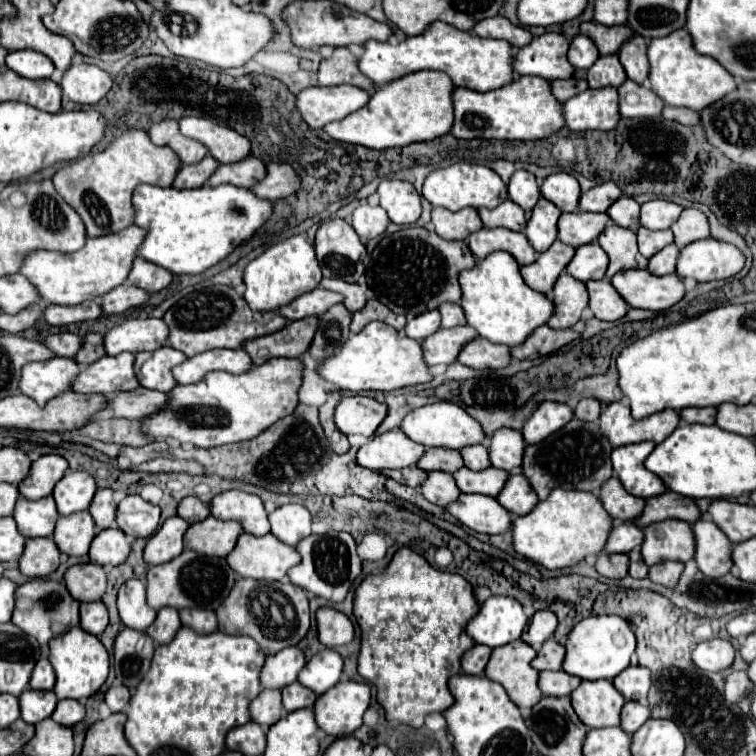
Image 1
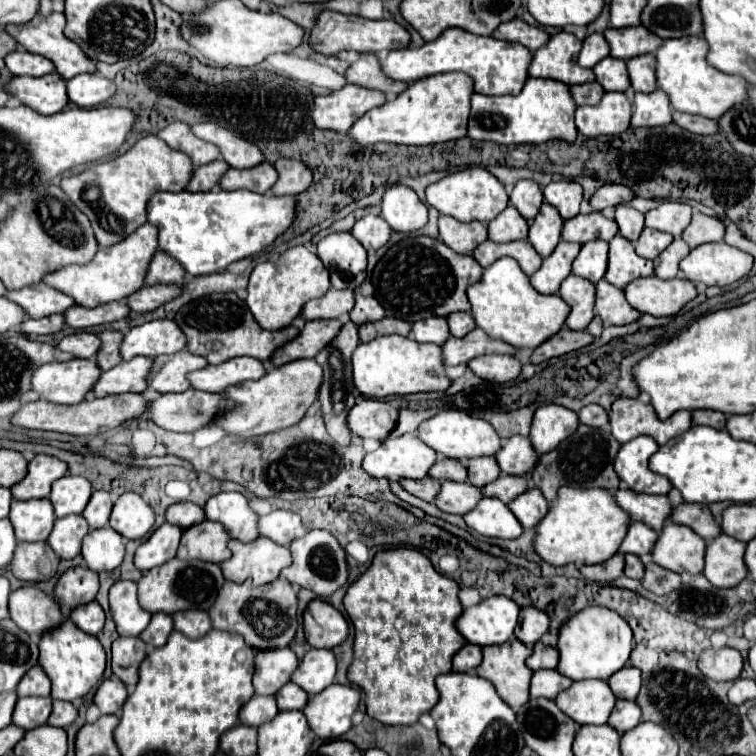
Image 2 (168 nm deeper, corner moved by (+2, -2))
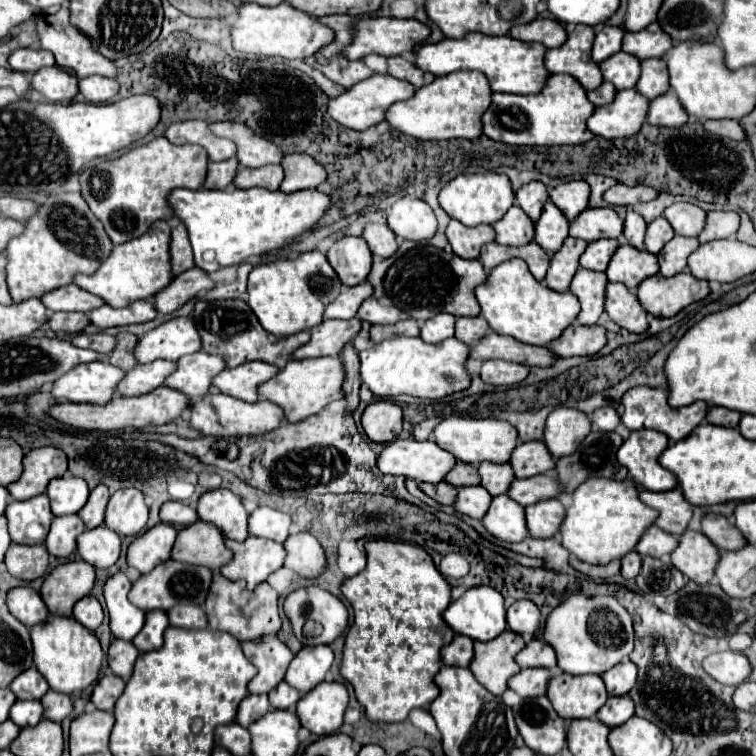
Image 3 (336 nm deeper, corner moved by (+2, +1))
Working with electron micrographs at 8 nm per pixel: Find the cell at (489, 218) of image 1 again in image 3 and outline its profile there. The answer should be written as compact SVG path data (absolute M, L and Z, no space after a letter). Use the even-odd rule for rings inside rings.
M519 206L509 208L509 212L493 224L495 232L497 232L497 240L503 246L523 246L529 244L533 240L535 234L535 224L531 222L531 218L527 214L523 214L523 210Z

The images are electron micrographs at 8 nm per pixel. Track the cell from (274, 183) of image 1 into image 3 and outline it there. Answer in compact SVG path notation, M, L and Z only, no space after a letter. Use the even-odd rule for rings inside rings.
M287 154L281 166L285 168L285 180L281 184L281 190L287 194L305 188L317 188L327 178L325 168L309 154Z

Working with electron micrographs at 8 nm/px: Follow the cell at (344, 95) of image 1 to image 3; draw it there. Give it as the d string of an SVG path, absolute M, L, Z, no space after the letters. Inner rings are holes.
M373 74L371 78L349 88L345 94L331 98L329 100L329 114L333 120L337 120L345 128L367 130L367 128L385 120L385 112L391 104L401 102L401 100L409 100L413 94L415 94L415 86L411 86L407 80L399 80L389 74Z

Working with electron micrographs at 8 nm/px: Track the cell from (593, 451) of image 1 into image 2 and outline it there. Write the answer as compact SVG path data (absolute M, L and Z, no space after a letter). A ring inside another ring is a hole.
M579 425L577 431L563 441L563 453L561 447L553 449L545 455L539 457L537 465L531 469L531 479L537 489L541 489L543 497L547 501L555 501L557 489L567 485L567 487L577 487L577 489L589 489L589 487L599 487L615 493L619 489L619 477L613 469L613 459L619 451L619 443L611 437L611 431L607 427L589 427L589 425ZM581 473L583 473L583 483L581 483Z

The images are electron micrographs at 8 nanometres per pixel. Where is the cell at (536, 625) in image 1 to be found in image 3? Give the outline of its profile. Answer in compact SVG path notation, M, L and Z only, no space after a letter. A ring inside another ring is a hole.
M515 600L507 608L507 626L517 634L535 634L541 612L531 600Z

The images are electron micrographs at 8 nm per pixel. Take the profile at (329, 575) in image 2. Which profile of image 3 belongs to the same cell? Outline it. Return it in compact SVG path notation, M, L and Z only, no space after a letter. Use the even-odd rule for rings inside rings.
M299 532L285 540L285 566L303 578L317 578L325 570L325 552L315 536Z

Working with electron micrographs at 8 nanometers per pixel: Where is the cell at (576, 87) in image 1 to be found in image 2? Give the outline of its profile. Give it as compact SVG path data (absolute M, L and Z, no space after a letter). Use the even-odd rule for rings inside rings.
M581 83L581 85L571 85L569 87L571 97L577 105L595 105L599 103L599 97L603 97L603 87L599 83Z

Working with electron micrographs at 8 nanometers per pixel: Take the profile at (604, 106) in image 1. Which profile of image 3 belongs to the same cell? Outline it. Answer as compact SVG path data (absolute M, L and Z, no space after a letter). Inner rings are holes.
M621 90L607 106L599 106L589 118L589 130L597 136L615 140L629 138L639 132L647 120L649 100L637 90Z

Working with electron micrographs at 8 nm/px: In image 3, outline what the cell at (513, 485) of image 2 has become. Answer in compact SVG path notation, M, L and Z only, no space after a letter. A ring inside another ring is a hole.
M551 472L531 476L525 480L515 480L509 490L509 498L519 502L521 506L529 506L539 500L557 498L559 494L563 494L563 488L561 488L559 480L555 478L555 474L551 474Z

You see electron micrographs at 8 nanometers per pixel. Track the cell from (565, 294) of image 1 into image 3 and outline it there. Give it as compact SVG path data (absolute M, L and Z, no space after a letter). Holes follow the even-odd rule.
M579 268L571 282L571 292L581 302L581 312L577 316L579 324L597 324L599 316L605 310L605 288L607 276L605 272L591 272L587 268Z

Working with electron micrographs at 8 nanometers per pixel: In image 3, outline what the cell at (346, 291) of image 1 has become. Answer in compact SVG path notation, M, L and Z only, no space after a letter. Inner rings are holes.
M369 298L361 304L359 312L357 312L359 320L367 320L371 324L395 324L399 320L403 320L403 312L389 298L379 301L376 298Z

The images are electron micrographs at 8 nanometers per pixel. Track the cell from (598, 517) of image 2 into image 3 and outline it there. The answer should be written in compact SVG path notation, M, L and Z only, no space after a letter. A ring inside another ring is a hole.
M591 478L573 492L573 502L561 526L561 544L587 564L607 564L635 550L643 532L655 524L655 518L657 510L651 510L639 500L633 480Z

